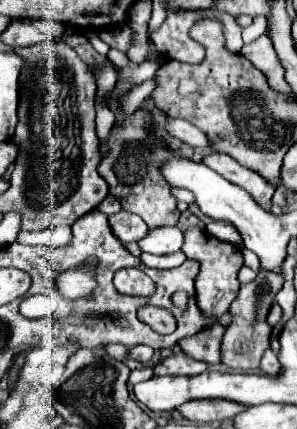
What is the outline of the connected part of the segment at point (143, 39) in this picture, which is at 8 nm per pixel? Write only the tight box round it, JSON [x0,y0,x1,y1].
[127,29,151,63]

